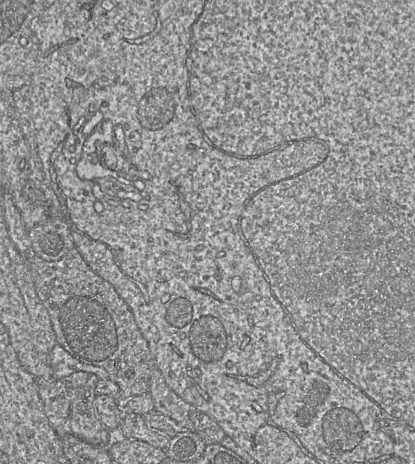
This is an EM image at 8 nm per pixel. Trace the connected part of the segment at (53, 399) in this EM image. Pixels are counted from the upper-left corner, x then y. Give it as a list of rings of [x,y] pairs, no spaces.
[[[80,371],[63,378],[56,378],[41,387],[41,402],[46,417],[60,436],[75,436],[97,445],[108,443],[108,429],[99,420],[94,407],[97,394],[95,383],[98,377],[87,371]]]

